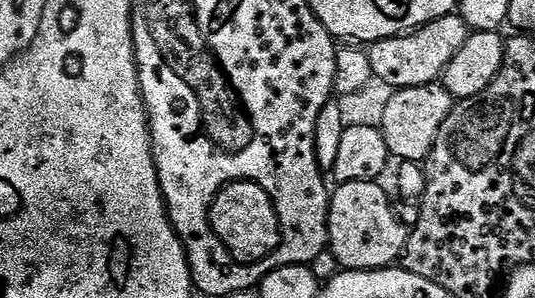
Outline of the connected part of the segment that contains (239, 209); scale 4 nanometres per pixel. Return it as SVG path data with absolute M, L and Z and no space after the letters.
M237 180L222 187L209 209L209 223L233 259L241 264L268 260L270 253L281 243L281 225L274 203L253 180Z

